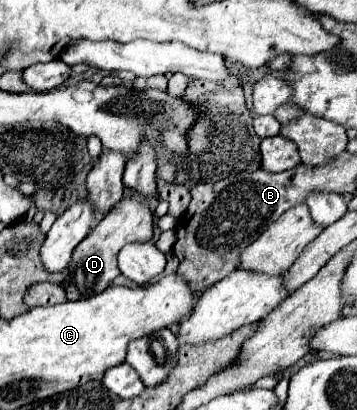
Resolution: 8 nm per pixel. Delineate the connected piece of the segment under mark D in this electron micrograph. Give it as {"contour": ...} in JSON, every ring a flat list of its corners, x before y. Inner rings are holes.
{"contour":[[134,196,134,198,120,200,118,206,114,206,114,210,110,212,110,216,102,218,98,226,88,234,88,238,84,238,76,246,72,254,72,262,64,270,64,280,62,280,66,298,82,300,82,298,90,298,94,294,104,292,112,284,112,280,120,274,116,256,122,250,122,246,130,242,148,242,152,238,152,228,154,228,154,216,142,198]]}

